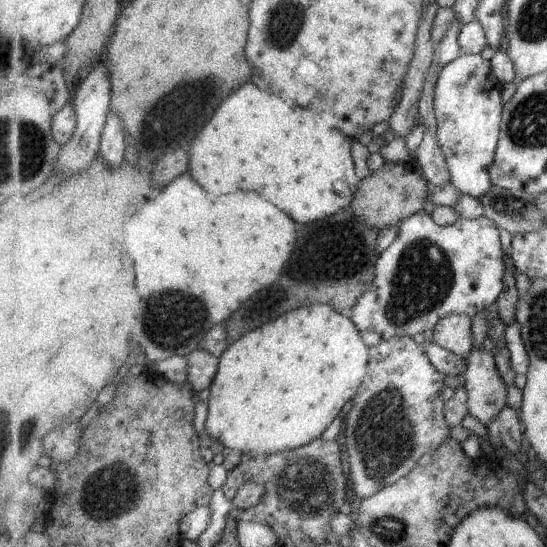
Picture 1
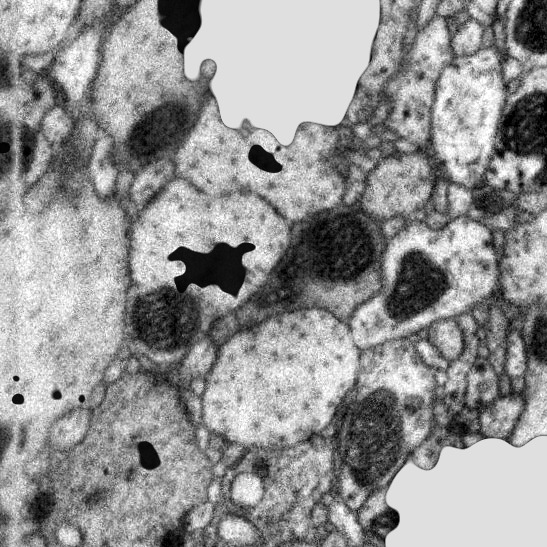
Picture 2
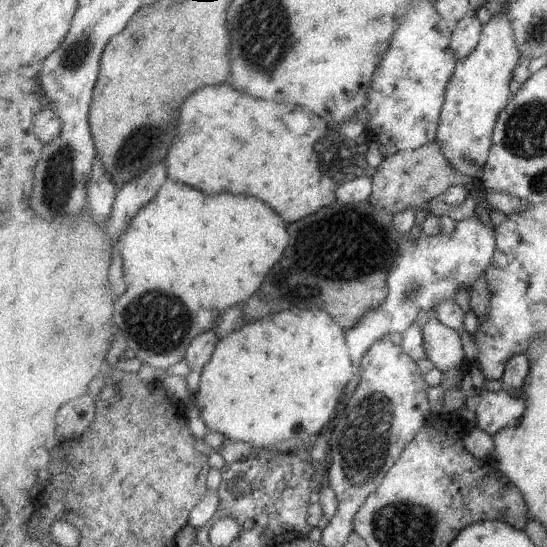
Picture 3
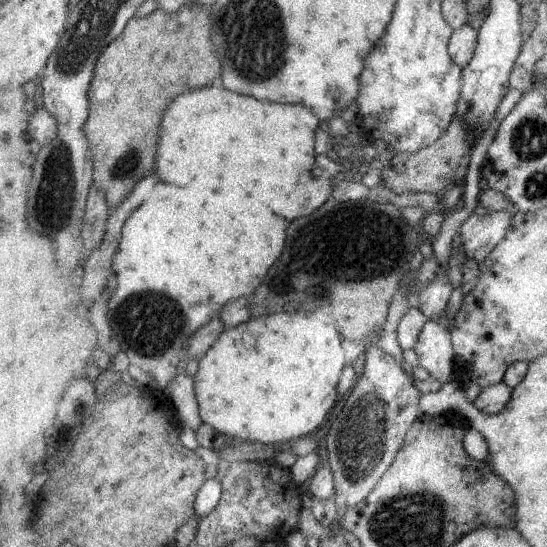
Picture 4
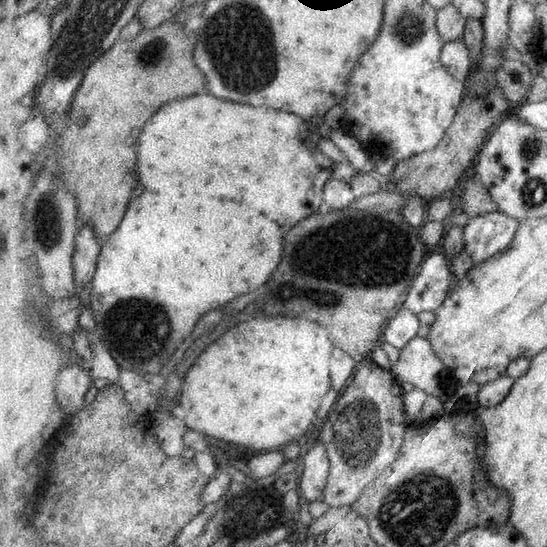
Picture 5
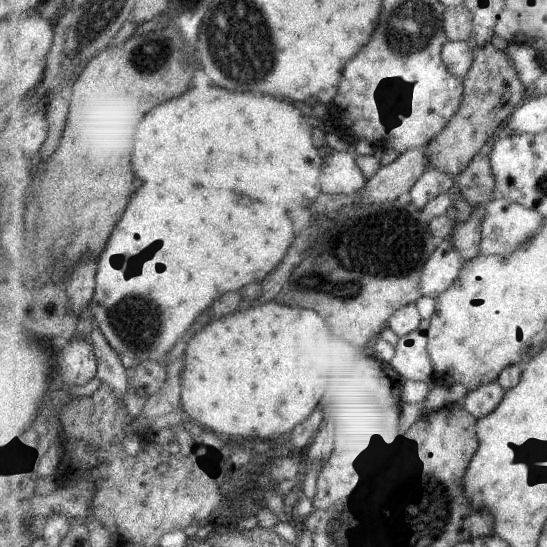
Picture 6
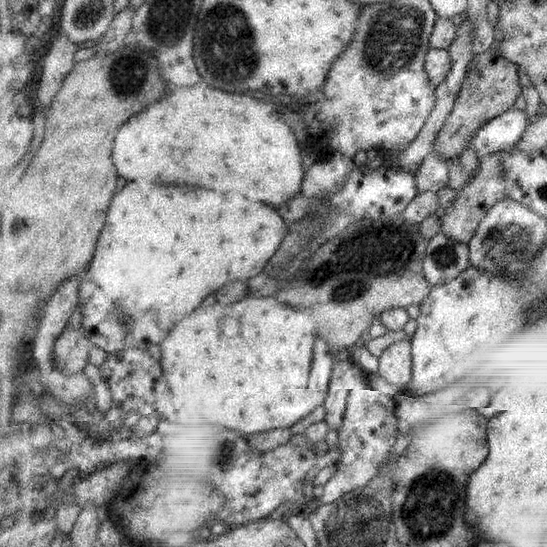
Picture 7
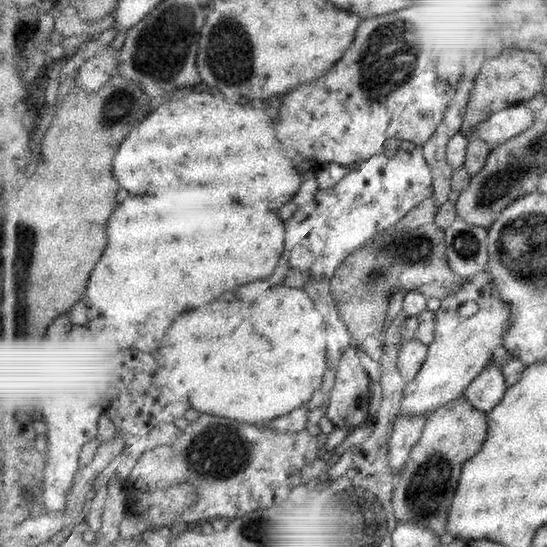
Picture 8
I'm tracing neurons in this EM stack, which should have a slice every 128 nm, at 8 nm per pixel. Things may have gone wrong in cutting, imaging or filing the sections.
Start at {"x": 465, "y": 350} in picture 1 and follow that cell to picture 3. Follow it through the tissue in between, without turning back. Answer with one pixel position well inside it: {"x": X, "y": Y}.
{"x": 445, "y": 347}

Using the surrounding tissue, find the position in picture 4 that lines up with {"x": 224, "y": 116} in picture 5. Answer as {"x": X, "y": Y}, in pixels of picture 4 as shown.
{"x": 229, "y": 108}

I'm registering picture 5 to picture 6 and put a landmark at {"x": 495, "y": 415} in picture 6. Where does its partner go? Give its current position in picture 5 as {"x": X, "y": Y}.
{"x": 500, "y": 407}

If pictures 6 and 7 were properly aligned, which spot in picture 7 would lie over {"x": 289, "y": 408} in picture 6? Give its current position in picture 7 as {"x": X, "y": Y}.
{"x": 300, "y": 408}

